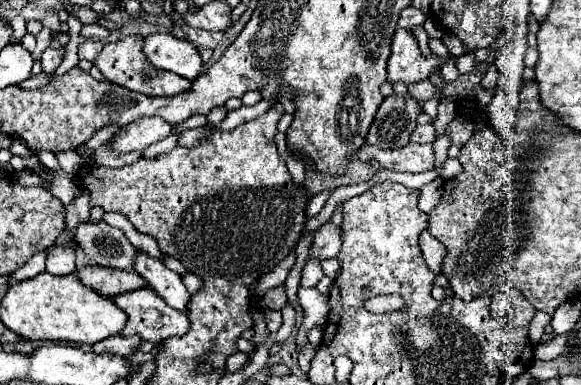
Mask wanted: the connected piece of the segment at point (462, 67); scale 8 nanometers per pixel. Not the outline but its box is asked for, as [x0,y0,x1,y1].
[455,54,480,74]

